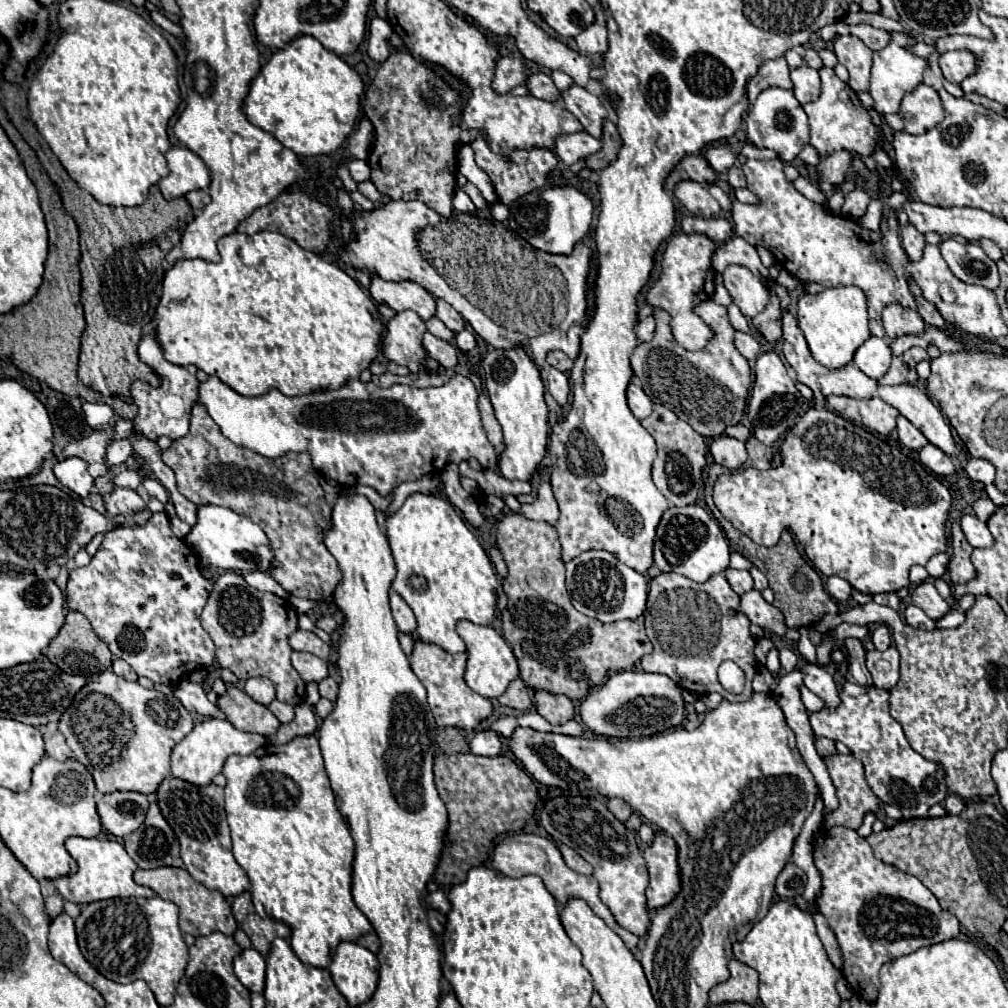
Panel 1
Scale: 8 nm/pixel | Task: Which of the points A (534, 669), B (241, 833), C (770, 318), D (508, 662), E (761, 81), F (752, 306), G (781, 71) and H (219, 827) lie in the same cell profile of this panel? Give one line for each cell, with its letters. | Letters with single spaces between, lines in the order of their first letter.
A
B
C
D
E G
F
H

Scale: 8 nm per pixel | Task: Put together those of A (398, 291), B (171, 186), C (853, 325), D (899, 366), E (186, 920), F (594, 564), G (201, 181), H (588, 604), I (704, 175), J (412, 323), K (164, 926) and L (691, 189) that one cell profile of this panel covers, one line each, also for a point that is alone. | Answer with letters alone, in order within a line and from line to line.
A
B G
C
D
E
F H
I
J
K
L

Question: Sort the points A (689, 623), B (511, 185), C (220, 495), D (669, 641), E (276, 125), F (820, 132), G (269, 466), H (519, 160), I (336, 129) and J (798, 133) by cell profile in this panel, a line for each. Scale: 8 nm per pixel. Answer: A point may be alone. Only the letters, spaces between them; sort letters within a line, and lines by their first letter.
A D
B H
C G
E I
F
J

